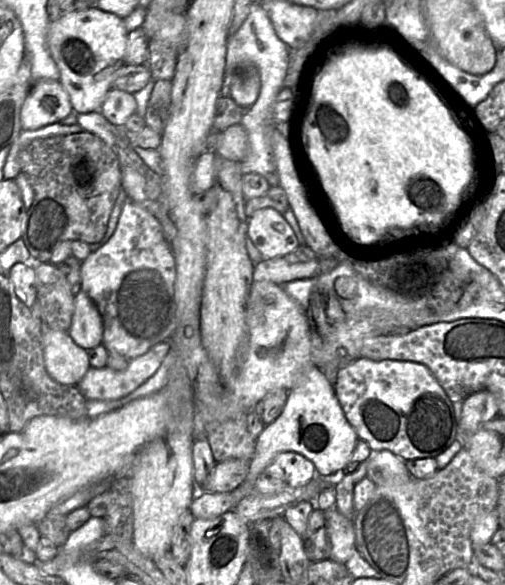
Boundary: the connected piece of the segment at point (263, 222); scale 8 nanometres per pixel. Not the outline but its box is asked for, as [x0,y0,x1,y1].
[247,208,299,259]

